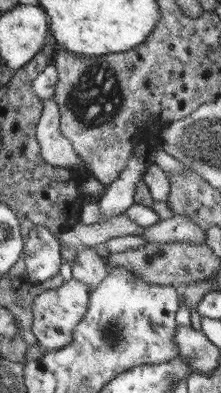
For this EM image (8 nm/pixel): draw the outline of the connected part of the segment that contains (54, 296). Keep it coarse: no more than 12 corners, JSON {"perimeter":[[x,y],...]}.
{"perimeter":[[71,278],[33,298],[43,352],[67,348],[89,308],[89,286]]}

